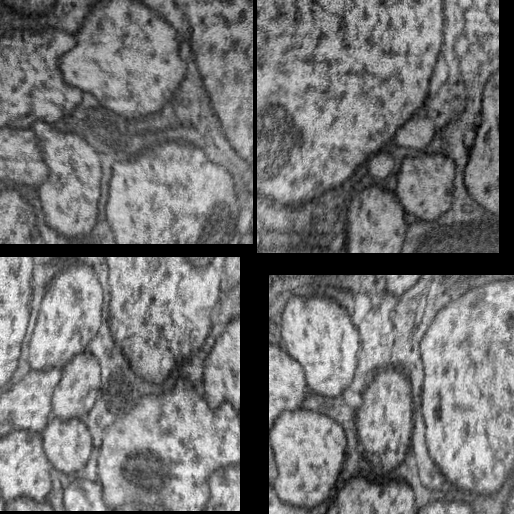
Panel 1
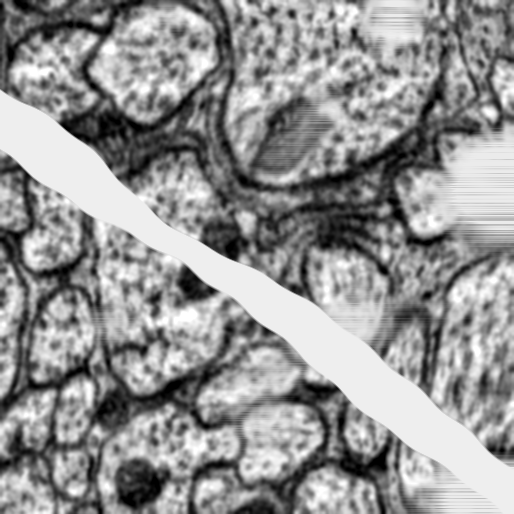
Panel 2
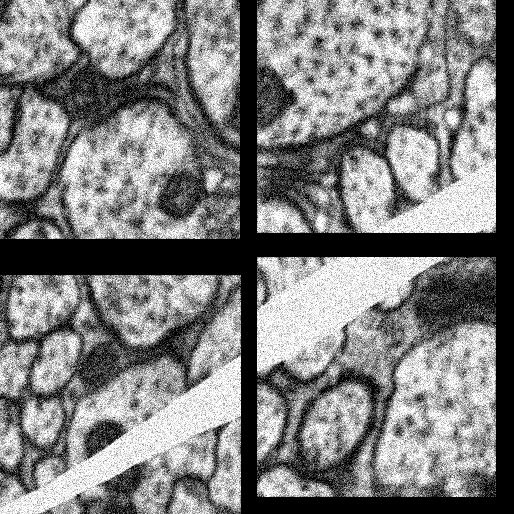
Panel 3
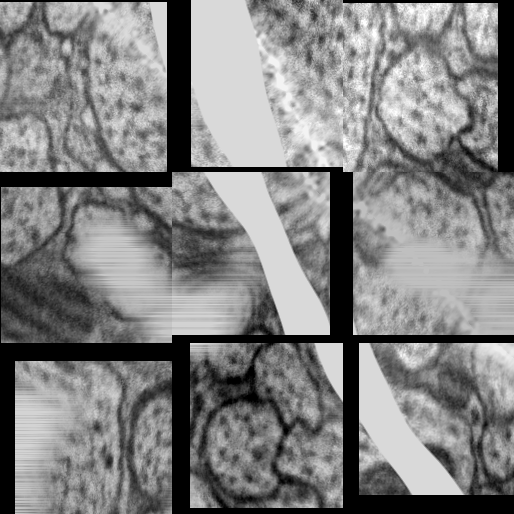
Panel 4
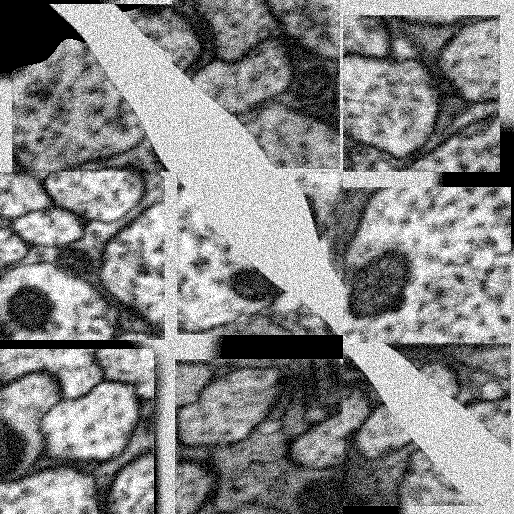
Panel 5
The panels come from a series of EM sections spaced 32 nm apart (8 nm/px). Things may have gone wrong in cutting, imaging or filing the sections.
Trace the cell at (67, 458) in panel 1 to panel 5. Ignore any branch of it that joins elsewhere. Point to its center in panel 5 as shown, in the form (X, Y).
(3, 245)

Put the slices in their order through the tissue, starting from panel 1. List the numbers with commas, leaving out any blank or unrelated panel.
1, 4, 3, 2, 5

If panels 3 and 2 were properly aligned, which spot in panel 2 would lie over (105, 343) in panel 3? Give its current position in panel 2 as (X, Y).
(115, 389)

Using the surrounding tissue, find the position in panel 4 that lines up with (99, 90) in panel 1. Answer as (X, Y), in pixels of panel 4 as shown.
(444, 133)

